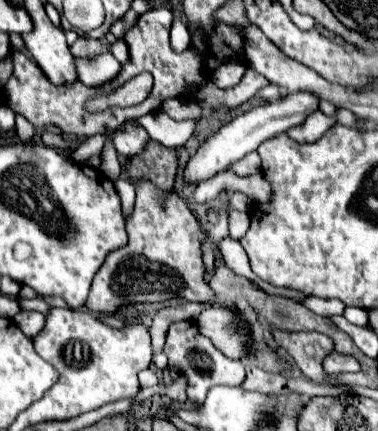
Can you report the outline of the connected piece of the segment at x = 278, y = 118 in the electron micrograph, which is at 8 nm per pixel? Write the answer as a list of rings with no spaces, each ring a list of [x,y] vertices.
[[[299,91],[299,93],[289,93],[287,97],[271,101],[267,105],[259,105],[259,107],[247,111],[245,115],[235,117],[231,123],[223,125],[217,133],[213,133],[199,147],[199,151],[189,159],[189,163],[185,167],[185,181],[197,183],[197,181],[213,177],[219,171],[225,171],[231,163],[239,161],[249,151],[255,151],[263,141],[273,139],[275,135],[281,135],[281,133],[289,131],[291,127],[303,123],[307,119],[307,115],[311,115],[317,109],[319,109],[319,97],[313,93],[307,93],[307,91]]]

